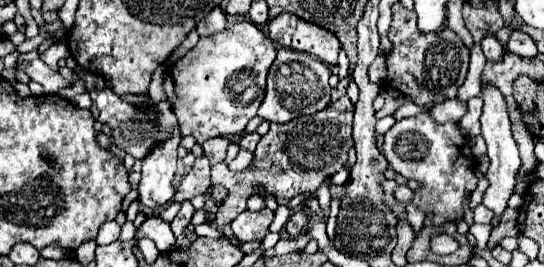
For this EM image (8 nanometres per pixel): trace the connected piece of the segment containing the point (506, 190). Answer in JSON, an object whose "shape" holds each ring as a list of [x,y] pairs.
{"shape":[[[483,86],[481,88],[481,98],[483,98],[481,128],[483,128],[483,138],[487,142],[487,148],[489,148],[487,156],[491,160],[491,166],[489,166],[489,172],[487,172],[489,188],[483,194],[483,204],[495,212],[495,220],[493,220],[491,226],[497,226],[499,220],[501,220],[503,210],[507,208],[507,200],[513,194],[515,176],[517,176],[517,170],[521,166],[521,158],[519,158],[519,150],[517,150],[517,144],[515,144],[513,134],[511,134],[511,122],[509,122],[507,110],[505,110],[505,100],[503,100],[501,92],[493,86]]]}

